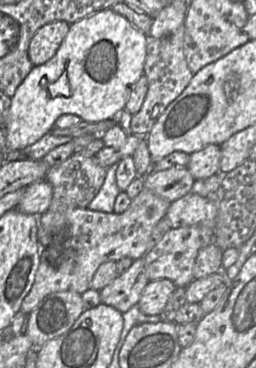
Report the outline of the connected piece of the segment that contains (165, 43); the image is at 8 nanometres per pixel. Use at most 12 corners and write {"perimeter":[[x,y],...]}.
{"perimeter":[[185,26],[147,38],[148,91],[132,116],[132,134],[146,137],[187,87]]}

